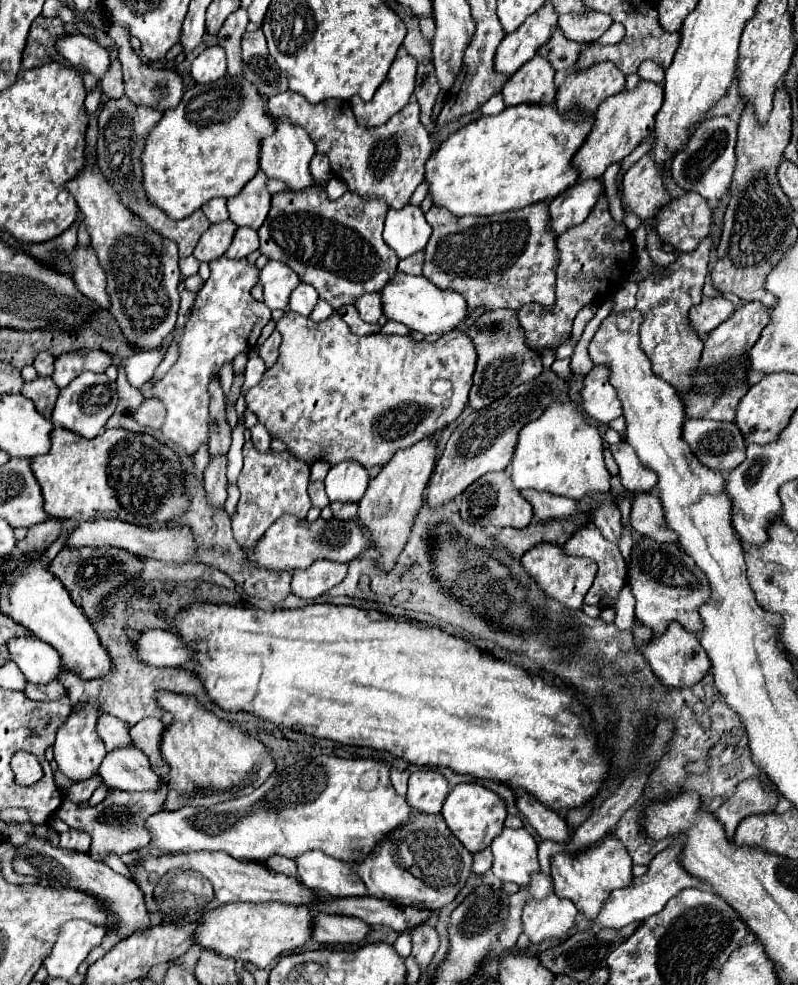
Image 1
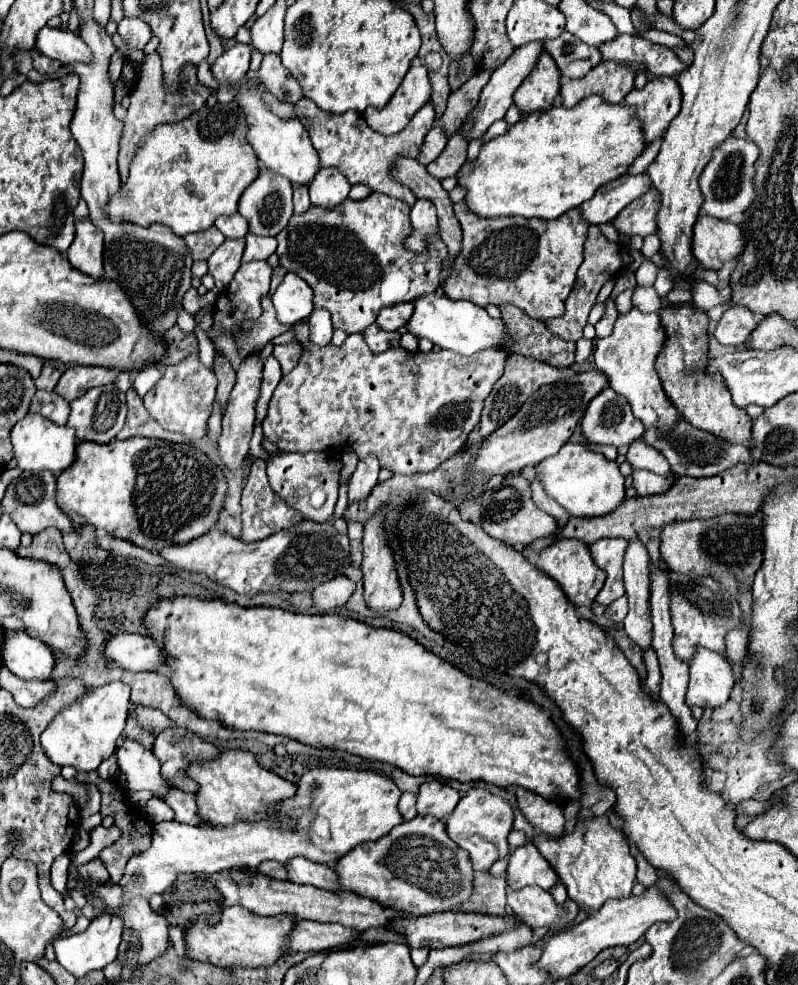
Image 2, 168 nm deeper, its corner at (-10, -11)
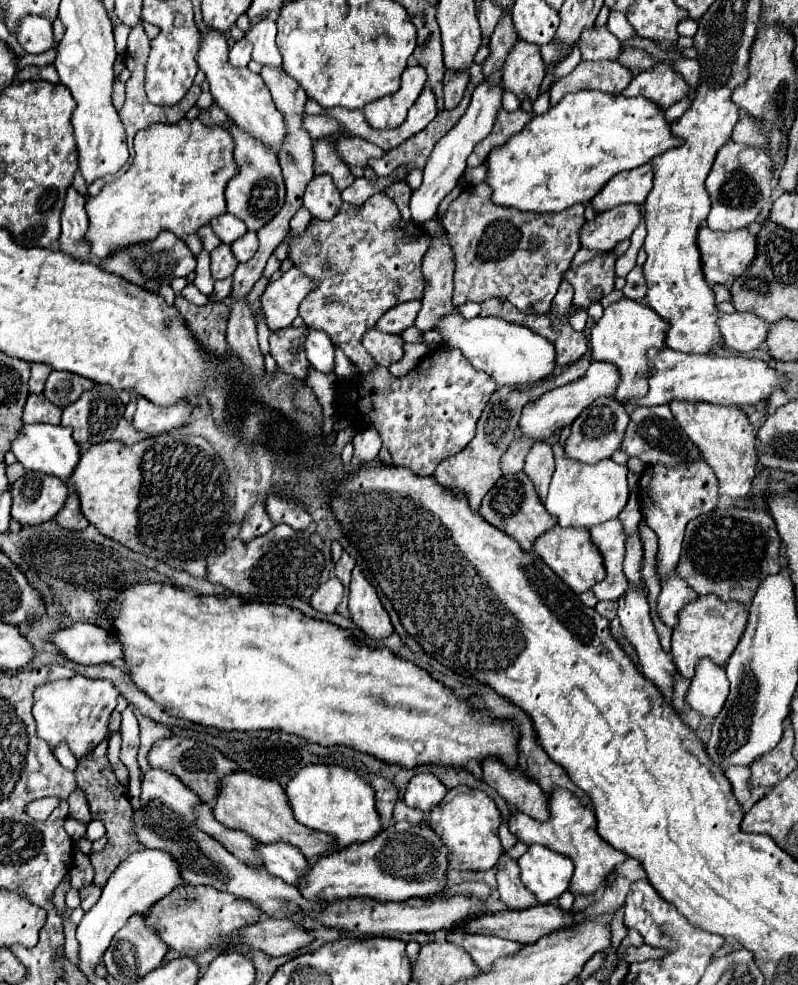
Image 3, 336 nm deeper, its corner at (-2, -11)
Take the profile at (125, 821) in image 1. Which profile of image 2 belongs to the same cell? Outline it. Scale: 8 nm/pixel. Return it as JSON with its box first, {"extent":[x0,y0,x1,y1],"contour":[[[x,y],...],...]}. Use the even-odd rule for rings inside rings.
{"extent":[71,826,121,866],"contour":[[[97,826],[97,828],[91,830],[91,844],[85,850],[81,850],[81,852],[71,854],[71,862],[75,866],[87,864],[87,860],[95,860],[103,848],[111,846],[119,838],[121,838],[121,830],[117,826],[111,826],[111,828]]]}

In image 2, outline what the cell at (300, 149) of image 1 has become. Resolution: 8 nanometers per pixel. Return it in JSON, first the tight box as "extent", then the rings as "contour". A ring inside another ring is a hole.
{"extent":[235,80,319,184],"contour":[[[241,80],[235,102],[245,112],[247,140],[253,146],[253,150],[259,158],[259,164],[285,176],[293,184],[309,184],[313,180],[313,176],[319,172],[319,156],[317,156],[317,152],[309,140],[309,132],[303,128],[303,124],[299,120],[283,120],[283,118],[275,116],[263,100],[263,90],[253,86],[247,80]]]}

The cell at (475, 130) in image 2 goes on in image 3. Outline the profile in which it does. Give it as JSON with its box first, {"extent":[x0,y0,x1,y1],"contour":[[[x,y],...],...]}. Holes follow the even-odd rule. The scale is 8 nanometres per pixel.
{"extent":[411,80,503,220],"contour":[[[483,80],[473,96],[471,96],[471,102],[469,102],[469,108],[467,112],[457,120],[457,124],[435,144],[429,160],[427,160],[427,166],[423,170],[423,182],[417,190],[413,190],[411,194],[411,216],[413,220],[431,220],[437,212],[437,206],[439,206],[439,200],[443,200],[443,196],[447,196],[455,186],[457,186],[457,180],[459,176],[463,174],[465,170],[465,162],[467,162],[467,156],[473,152],[475,144],[481,142],[491,130],[493,130],[493,124],[495,124],[495,118],[497,118],[497,112],[501,108],[501,98],[503,98],[503,86],[501,82],[497,84],[491,84],[489,80]]]}

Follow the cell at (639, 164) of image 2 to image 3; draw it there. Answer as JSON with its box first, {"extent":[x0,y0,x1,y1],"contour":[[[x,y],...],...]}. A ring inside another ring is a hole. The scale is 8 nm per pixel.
{"extent":[665,96,691,123],"contour":[[[687,96],[680,102],[675,103],[665,111],[665,118],[668,123],[672,123],[676,118],[680,118],[685,110],[691,105],[691,97]]]}

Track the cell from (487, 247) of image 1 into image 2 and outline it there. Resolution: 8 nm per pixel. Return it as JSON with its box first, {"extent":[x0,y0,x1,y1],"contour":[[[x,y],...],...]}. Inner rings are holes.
{"extent":[443,202,589,320],"contour":[[[459,202],[455,204],[455,216],[463,228],[463,252],[455,258],[453,274],[443,286],[451,300],[469,300],[481,308],[509,302],[537,320],[563,314],[565,300],[575,284],[575,272],[583,262],[583,244],[589,230],[579,208],[557,220],[481,218]]]}

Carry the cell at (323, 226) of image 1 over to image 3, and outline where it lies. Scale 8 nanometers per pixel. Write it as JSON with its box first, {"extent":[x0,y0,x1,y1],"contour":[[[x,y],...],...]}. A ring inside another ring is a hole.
{"extent":[285,192,429,372],"contour":[[[379,192],[371,196],[363,206],[343,202],[335,218],[331,218],[329,222],[313,218],[303,234],[297,236],[289,232],[285,240],[289,242],[289,260],[295,264],[295,268],[317,282],[317,286],[301,302],[301,318],[309,328],[319,328],[327,332],[329,338],[343,348],[347,358],[361,368],[361,372],[369,372],[375,362],[363,348],[361,336],[363,332],[373,328],[379,316],[383,316],[395,304],[421,300],[425,286],[421,276],[421,260],[429,248],[429,234],[425,232],[423,236],[423,230],[419,226],[403,222],[393,200],[387,194]]]}

